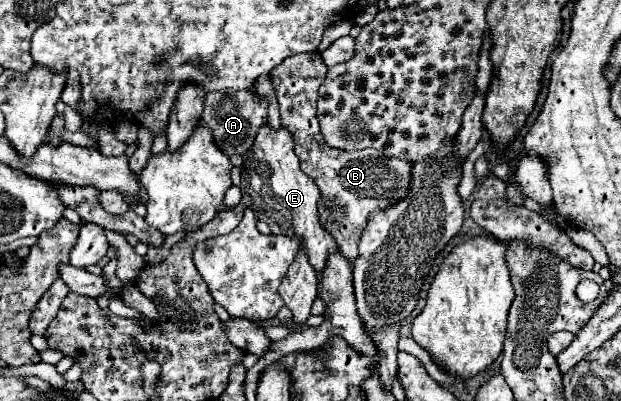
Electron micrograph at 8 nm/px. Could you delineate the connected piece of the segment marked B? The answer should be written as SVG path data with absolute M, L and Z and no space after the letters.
M311 52L287 58L283 64L279 64L279 68L271 72L271 80L279 100L283 126L289 128L295 140L295 154L301 160L301 170L309 178L313 178L313 182L321 190L321 224L327 232L331 232L343 254L353 262L357 256L359 232L363 232L363 224L369 212L389 208L391 204L399 202L403 194L407 194L407 184L411 180L411 164L399 158L383 156L381 152L375 152L371 148L345 152L331 148L323 142L317 124L317 90L325 80L325 72L327 66L323 64L321 54Z

